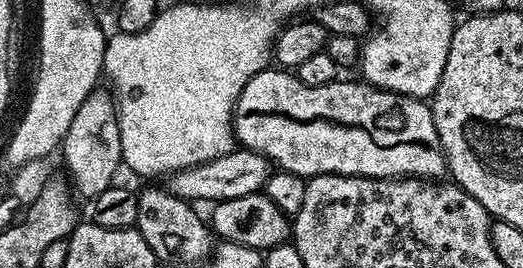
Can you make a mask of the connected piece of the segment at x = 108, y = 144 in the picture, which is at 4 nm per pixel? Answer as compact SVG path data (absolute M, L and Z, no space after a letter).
M94 90L81 102L68 132L64 134L61 143L62 152L63 164L71 171L70 183L78 195L80 192L84 196L84 201L94 200L97 194L101 194L101 190L111 187L116 179L115 171L123 164L123 151L119 114L115 97L110 91Z

